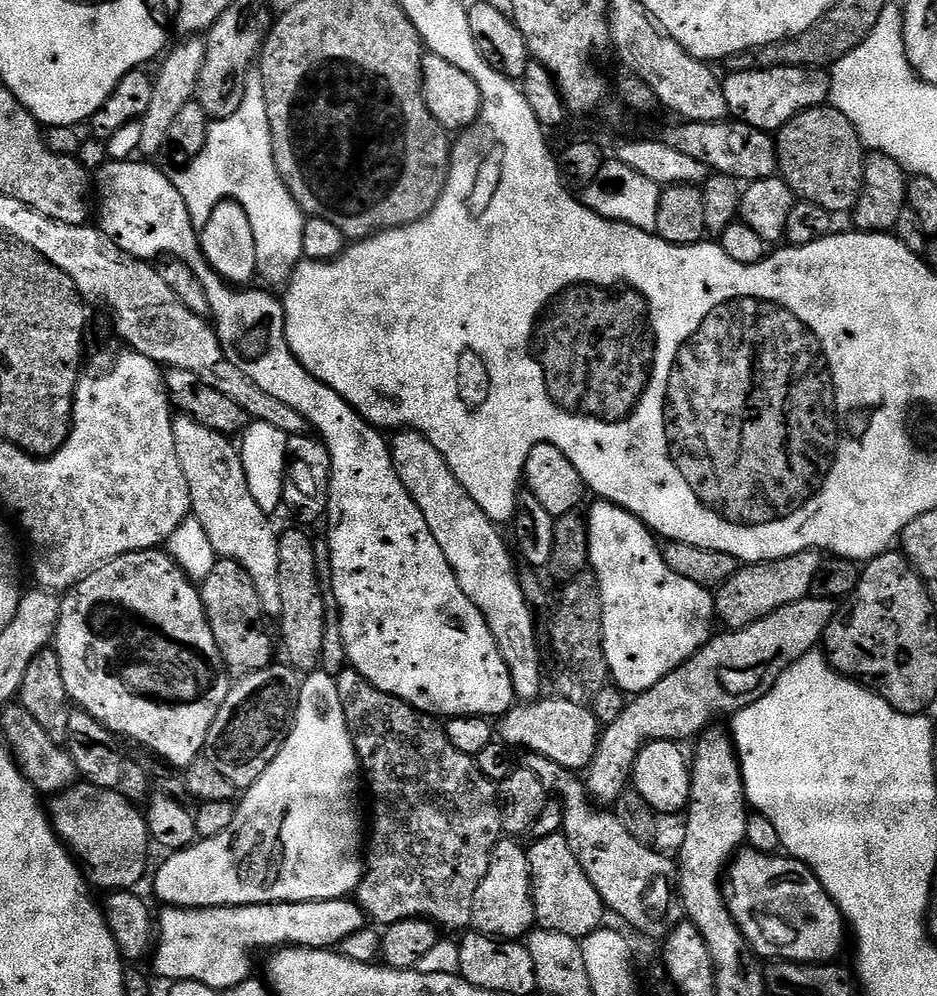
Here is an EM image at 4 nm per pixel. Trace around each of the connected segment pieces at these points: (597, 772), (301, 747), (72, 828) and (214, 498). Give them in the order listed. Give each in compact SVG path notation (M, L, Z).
M809 594L798 602L790 602L790 606L782 606L782 610L774 610L774 614L766 614L766 618L750 626L721 631L721 636L713 635L704 647L699 648L686 662L682 662L682 666L666 674L662 682L654 682L650 690L635 693L625 703L622 715L606 725L600 733L598 750L586 769L589 797L600 806L615 805L616 800L629 787L638 754L649 742L652 740L685 742L684 740L688 739L691 741L699 737L700 733L715 721L712 720L715 716L731 718L746 706L758 702L758 698L765 696L778 682L778 678L782 678L782 674L786 674L786 670L790 670L790 666L798 662L798 658L817 651L836 611L838 611L837 601Z
M313 670L303 677L300 685L300 701L296 707L296 718L292 721L292 731L284 739L284 744L278 750L274 762L266 766L264 773L255 780L251 788L243 793L242 799L236 804L234 822L230 822L227 830L222 830L214 838L205 840L197 839L189 848L181 848L179 852L171 853L160 864L156 872L156 896L164 906L178 908L217 908L218 906L246 906L247 904L285 904L286 902L310 902L311 900L343 900L351 897L364 877L365 853L362 849L366 844L366 820L360 817L360 800L356 797L356 791L362 788L358 777L362 769L360 759L356 753L356 747L352 741L352 735L346 722L344 703L338 698L338 686L336 677Z
M77 782L65 792L57 792L46 804L48 819L60 843L67 848L89 885L93 889L104 888L105 893L135 889L136 883L148 872L148 823L144 820L144 812L136 809L122 793L114 788L99 788L87 782Z
M183 414L175 417L172 429L174 430L174 446L178 450L178 462L182 462L182 474L186 474L186 482L190 490L191 515L198 522L202 522L202 530L206 530L206 538L210 538L210 546L214 546L217 557L238 562L244 567L246 574L254 578L265 617L279 617L282 610L282 586L278 578L280 537L277 529L272 529L272 524L268 521L271 520L269 513L264 512L250 494L239 447L221 432L210 430L199 420L193 420L192 417Z

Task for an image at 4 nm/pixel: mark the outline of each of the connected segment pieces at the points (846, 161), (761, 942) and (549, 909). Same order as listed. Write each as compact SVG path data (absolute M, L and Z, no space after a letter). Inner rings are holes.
M831 106L811 108L790 118L790 122L786 122L786 126L782 126L780 131L775 133L774 139L778 175L792 187L799 199L814 202L833 214L839 214L839 212L848 214L853 211L859 201L860 193L864 191L866 149L860 140L858 130L854 130L846 114L842 114Z
M745 847L733 856L722 877L722 887L726 906L757 957L769 956L767 959L772 962L793 960L799 964L827 964L835 961L839 957L836 955L843 950L844 932L846 936L844 916L826 894L822 882L818 882L816 875L802 861L787 854L756 852Z
M563 831L550 834L541 840L532 840L527 845L530 874L532 875L532 901L534 914L539 927L554 930L558 934L570 934L570 938L583 942L587 936L594 934L605 923L606 909L598 890L594 890L594 882L586 878L586 870L578 866L578 858L574 858L574 850L570 850L570 842Z

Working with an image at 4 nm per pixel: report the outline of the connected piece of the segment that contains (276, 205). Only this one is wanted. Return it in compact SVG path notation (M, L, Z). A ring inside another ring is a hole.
M249 75L244 85L242 106L230 114L230 118L218 120L208 125L208 141L200 153L191 157L185 172L171 173L178 194L190 210L190 218L199 230L210 218L214 206L223 200L237 200L250 218L254 230L256 247L256 271L265 285L287 285L292 272L300 263L302 250L302 230L306 212L303 212L301 201L292 196L291 187L280 177L281 165L276 158L272 145L270 118L266 113L264 82L259 75ZM252 112L258 112L252 120Z

